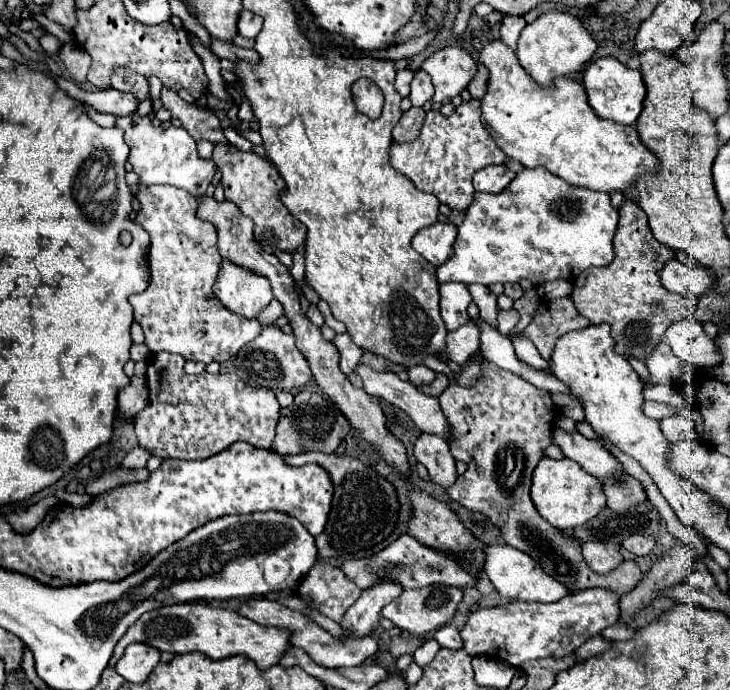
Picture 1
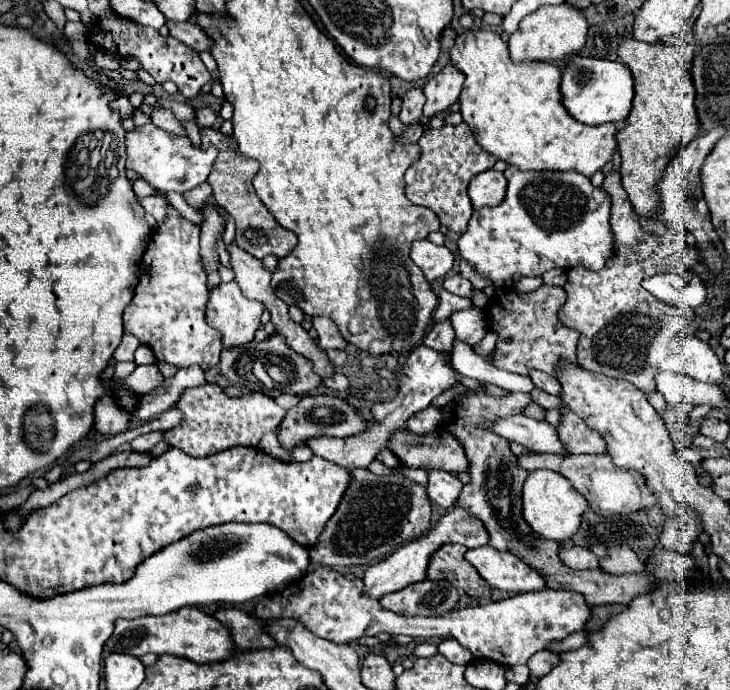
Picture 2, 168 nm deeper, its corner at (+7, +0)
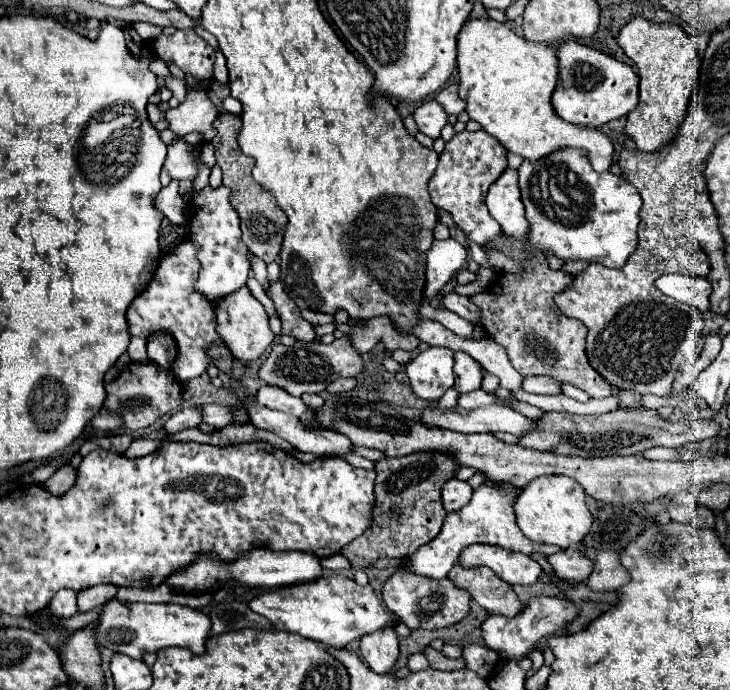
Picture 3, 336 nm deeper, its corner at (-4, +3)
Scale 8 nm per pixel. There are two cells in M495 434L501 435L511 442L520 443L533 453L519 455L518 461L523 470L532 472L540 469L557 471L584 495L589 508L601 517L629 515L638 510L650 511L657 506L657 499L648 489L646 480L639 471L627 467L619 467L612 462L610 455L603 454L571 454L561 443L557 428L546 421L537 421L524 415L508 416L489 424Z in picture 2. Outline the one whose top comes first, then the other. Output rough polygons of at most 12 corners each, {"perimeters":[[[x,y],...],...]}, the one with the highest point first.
{"perimeters":[[[524,415],[489,424],[533,453],[571,455],[557,428]],[[519,455],[523,470],[557,471],[601,517],[650,511],[639,471],[610,455]]]}

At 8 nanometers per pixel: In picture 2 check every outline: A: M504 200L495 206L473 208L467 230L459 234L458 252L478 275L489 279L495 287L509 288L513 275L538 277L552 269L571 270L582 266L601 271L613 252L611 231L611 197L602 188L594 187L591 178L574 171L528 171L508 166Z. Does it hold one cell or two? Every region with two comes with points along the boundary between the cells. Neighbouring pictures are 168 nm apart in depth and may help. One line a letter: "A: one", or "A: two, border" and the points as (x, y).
A: one

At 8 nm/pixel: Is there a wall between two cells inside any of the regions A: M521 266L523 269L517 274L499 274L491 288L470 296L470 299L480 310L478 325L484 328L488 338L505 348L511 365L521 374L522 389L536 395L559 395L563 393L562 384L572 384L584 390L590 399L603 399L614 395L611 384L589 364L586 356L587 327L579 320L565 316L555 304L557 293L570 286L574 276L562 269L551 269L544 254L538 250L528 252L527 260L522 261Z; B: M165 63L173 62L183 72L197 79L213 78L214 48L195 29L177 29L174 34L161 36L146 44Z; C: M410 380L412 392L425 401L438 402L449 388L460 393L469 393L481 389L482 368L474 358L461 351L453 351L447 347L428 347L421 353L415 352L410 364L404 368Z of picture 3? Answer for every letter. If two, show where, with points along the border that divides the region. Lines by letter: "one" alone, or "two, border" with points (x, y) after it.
A: two, border (523, 378), (529, 375), (546, 375), (562, 383)
B: one
C: two, border (454, 351), (453, 369), (453, 386)

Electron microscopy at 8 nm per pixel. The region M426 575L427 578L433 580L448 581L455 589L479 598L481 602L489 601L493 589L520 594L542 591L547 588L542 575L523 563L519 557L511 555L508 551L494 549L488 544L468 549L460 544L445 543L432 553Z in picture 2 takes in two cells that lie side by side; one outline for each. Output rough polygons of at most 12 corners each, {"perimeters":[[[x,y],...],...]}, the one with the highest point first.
{"perimeters":[[[445,543],[432,553],[427,578],[489,601],[493,588],[464,555]],[[487,544],[464,557],[490,588],[547,588],[540,573]]]}

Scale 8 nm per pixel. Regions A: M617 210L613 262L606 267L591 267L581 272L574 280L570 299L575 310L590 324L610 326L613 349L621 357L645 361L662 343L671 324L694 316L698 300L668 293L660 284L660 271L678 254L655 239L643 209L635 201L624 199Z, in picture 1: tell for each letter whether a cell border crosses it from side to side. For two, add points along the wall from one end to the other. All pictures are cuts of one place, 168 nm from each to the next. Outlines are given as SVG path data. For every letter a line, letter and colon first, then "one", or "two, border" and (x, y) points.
A: one

